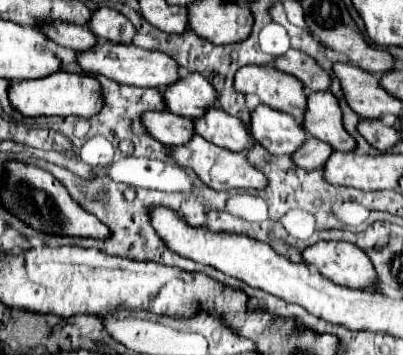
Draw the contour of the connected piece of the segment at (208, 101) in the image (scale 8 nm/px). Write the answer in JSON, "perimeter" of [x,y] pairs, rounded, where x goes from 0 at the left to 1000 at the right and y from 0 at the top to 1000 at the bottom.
{"perimeter":[[[471,206],[422,239],[407,256],[407,279],[427,318],[471,335],[496,335],[516,307],[541,301],[536,251],[496,206]]]}

